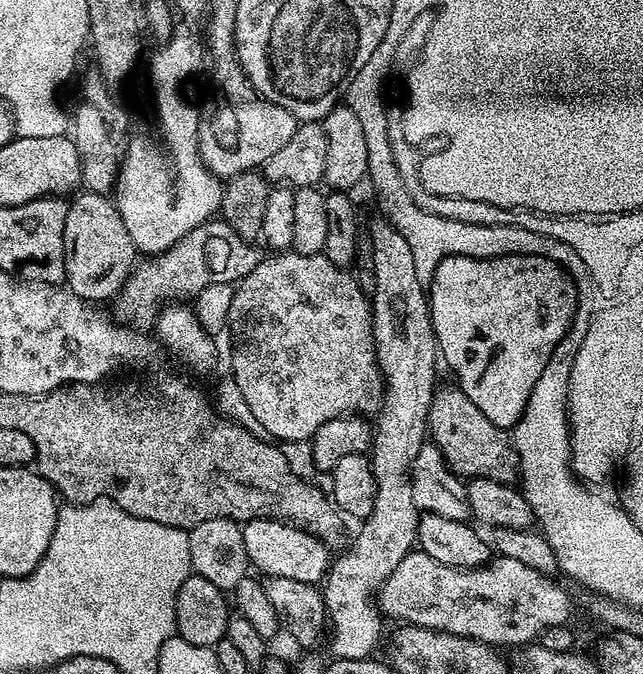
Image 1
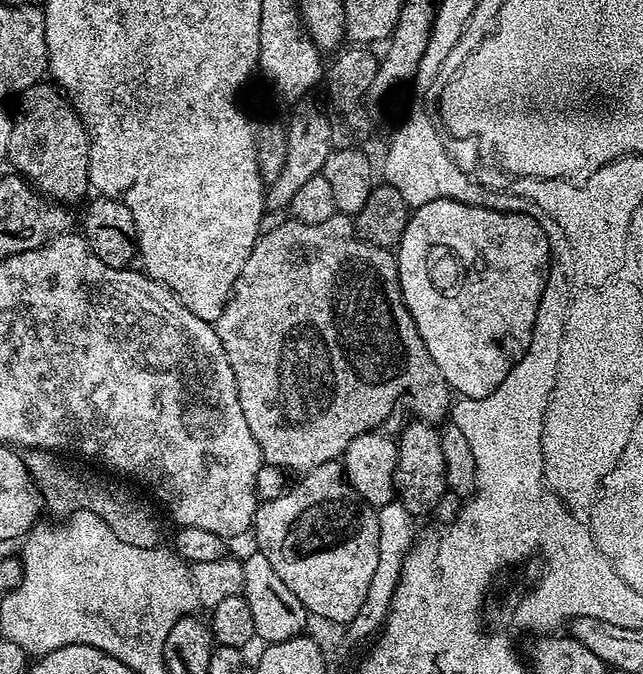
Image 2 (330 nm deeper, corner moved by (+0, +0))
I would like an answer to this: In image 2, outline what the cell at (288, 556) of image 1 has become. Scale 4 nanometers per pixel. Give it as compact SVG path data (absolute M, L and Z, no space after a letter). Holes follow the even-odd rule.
M331 460L303 473L296 485L289 487L281 496L263 501L256 509L254 533L259 551L270 558L270 566L278 570L278 578L298 594L298 602L313 617L333 620L347 626L362 607L366 592L378 565L379 522L377 513L365 504L356 491L348 485L344 466L340 460Z

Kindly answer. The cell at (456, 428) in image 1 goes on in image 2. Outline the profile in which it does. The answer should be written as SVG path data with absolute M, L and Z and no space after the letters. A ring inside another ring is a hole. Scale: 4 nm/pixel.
M343 214L313 224L303 224L291 218L285 220L285 224L278 225L273 232L265 231L257 239L250 258L246 258L246 266L242 266L242 274L238 274L234 282L222 314L214 321L222 350L226 350L226 358L230 358L230 370L234 370L238 402L242 402L242 418L246 418L246 426L250 426L250 434L260 447L263 463L273 464L289 473L303 474L331 460L340 460L358 434L366 434L384 426L380 424L391 418L392 411L409 412L412 415L409 417L417 421L439 425L449 415L454 396L438 366L434 366L434 358L430 358L430 350L426 350L426 342L422 342L422 334L418 334L418 326L414 326L410 310L406 310L393 253L387 248L375 248L373 244L361 240L356 234L355 223Z

